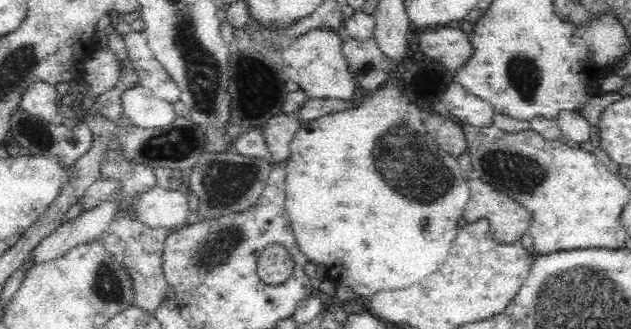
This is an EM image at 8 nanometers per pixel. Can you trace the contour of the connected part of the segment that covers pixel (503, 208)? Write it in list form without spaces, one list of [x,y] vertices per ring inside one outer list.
[[[470,177],[467,180],[469,199],[463,209],[462,220],[467,223],[474,223],[479,219],[487,219],[491,234],[499,244],[514,244],[521,241],[522,236],[527,234],[531,226],[531,215],[527,209],[517,201],[514,201],[506,194],[494,189],[489,183],[481,179]]]

